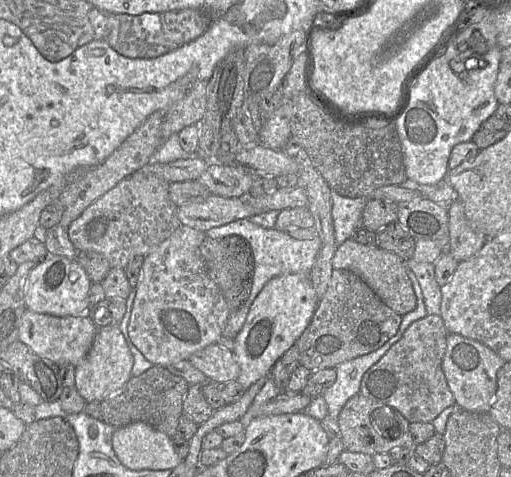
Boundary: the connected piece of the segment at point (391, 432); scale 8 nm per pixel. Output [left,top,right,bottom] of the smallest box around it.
[336,394,414,456]

